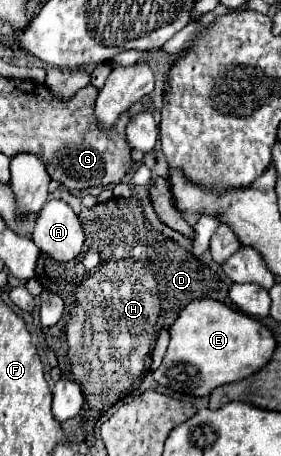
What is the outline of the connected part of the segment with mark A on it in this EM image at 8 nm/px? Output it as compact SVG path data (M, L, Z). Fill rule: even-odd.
M51 199L37 215L31 239L55 261L71 261L81 253L85 235L73 209L61 199Z

